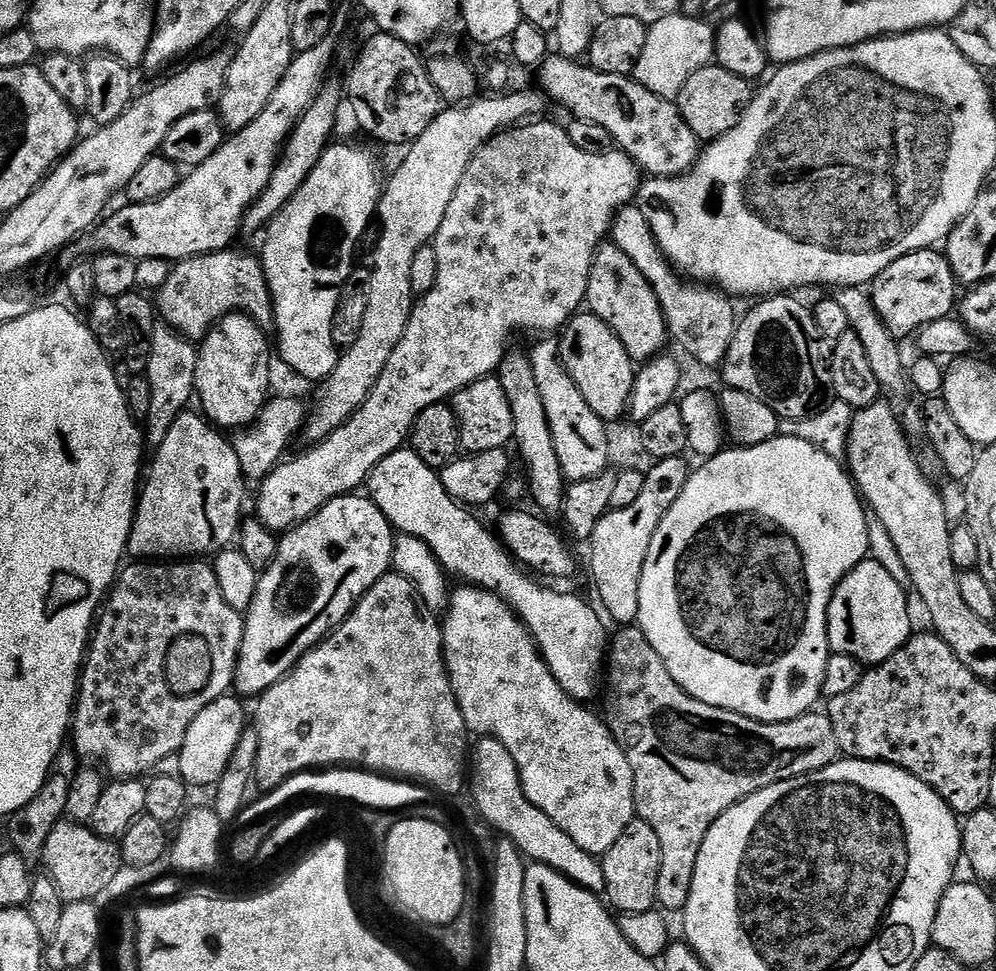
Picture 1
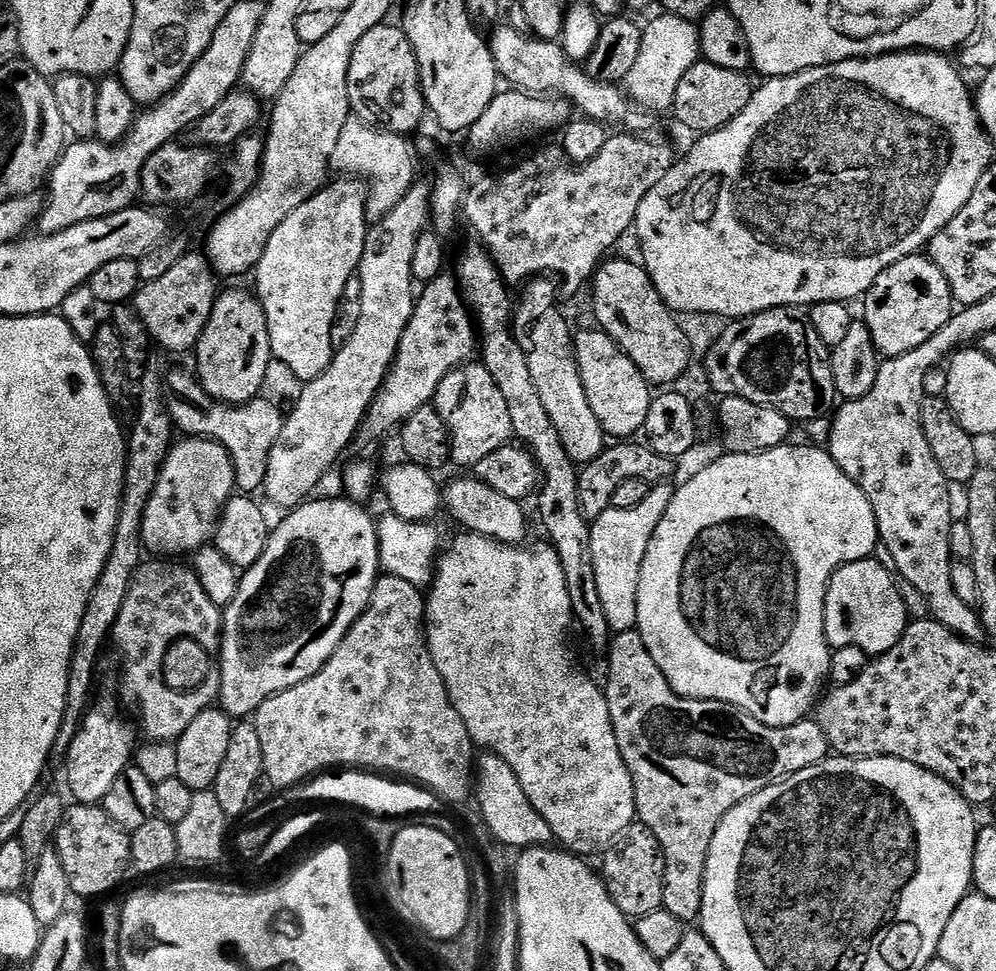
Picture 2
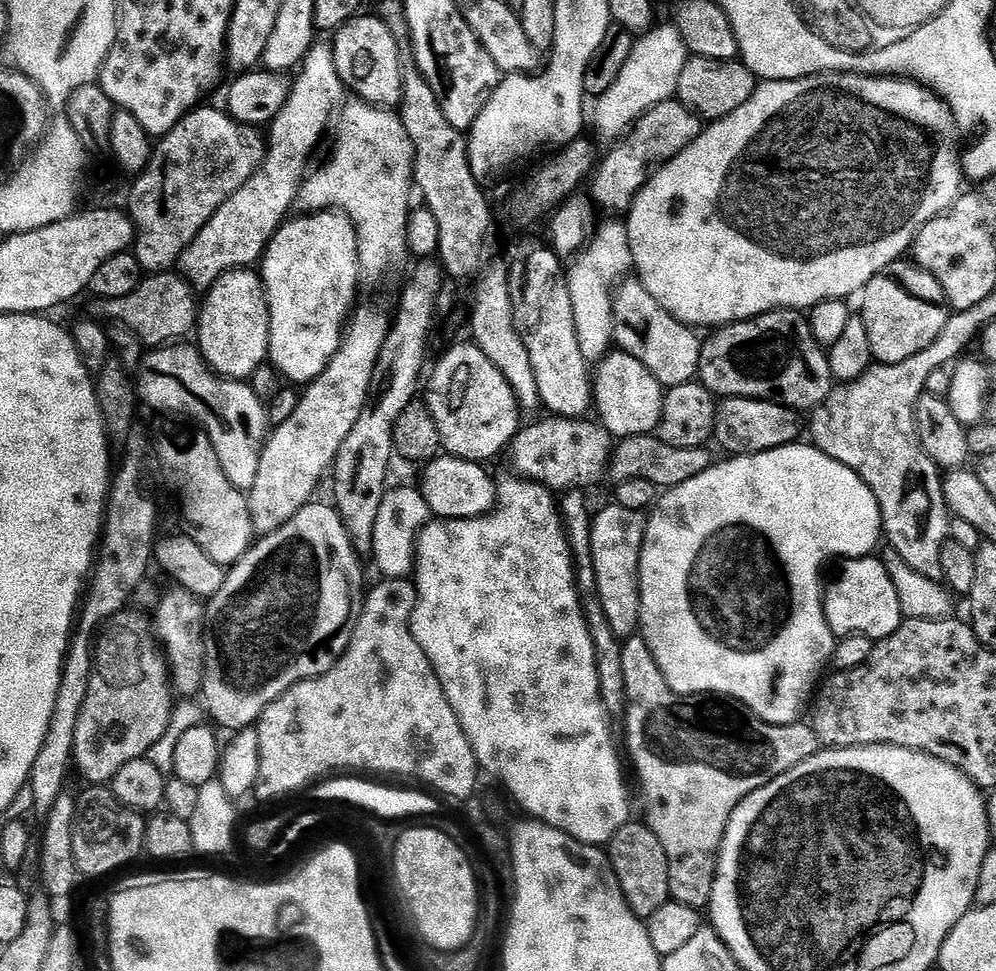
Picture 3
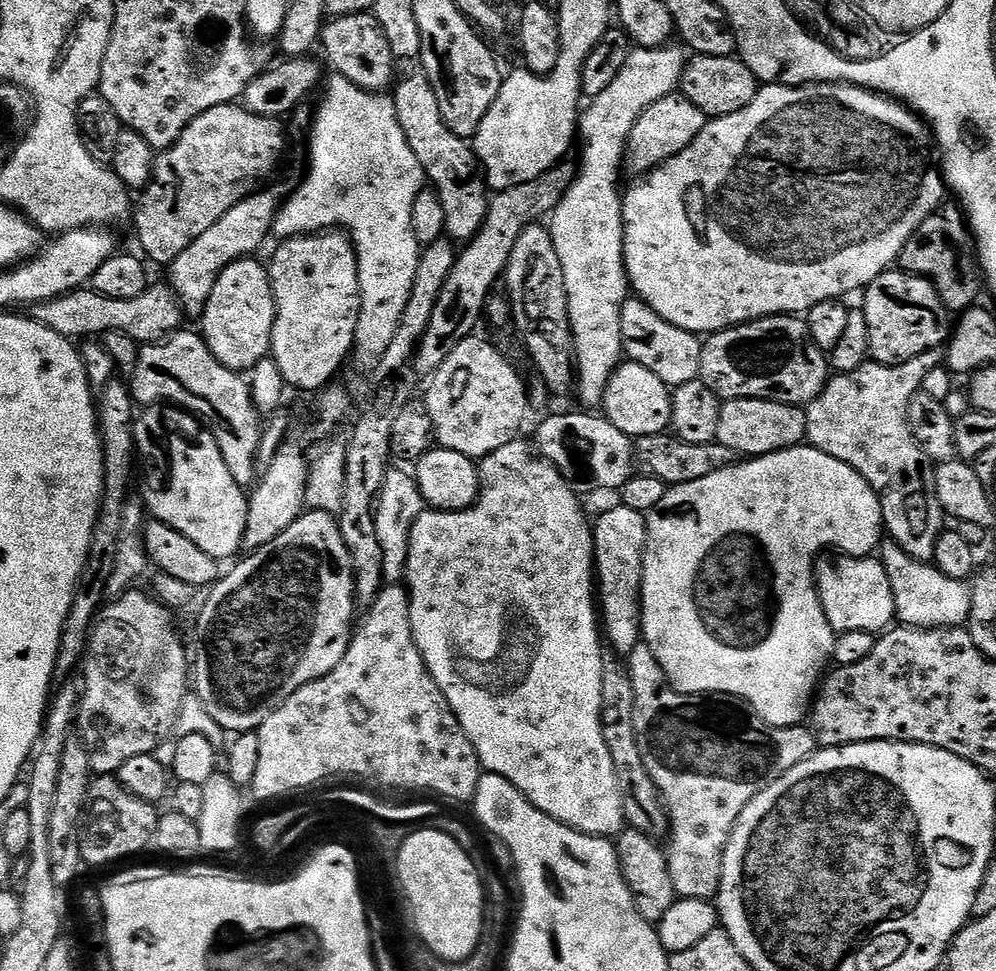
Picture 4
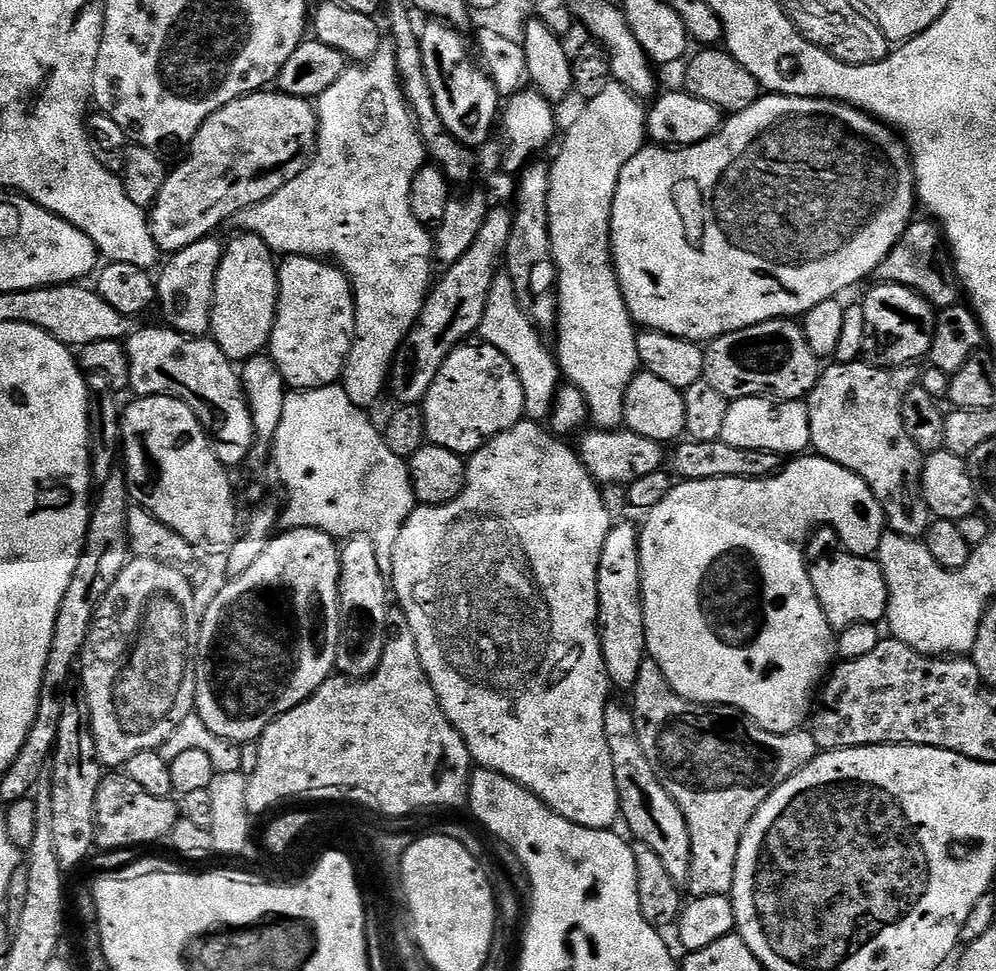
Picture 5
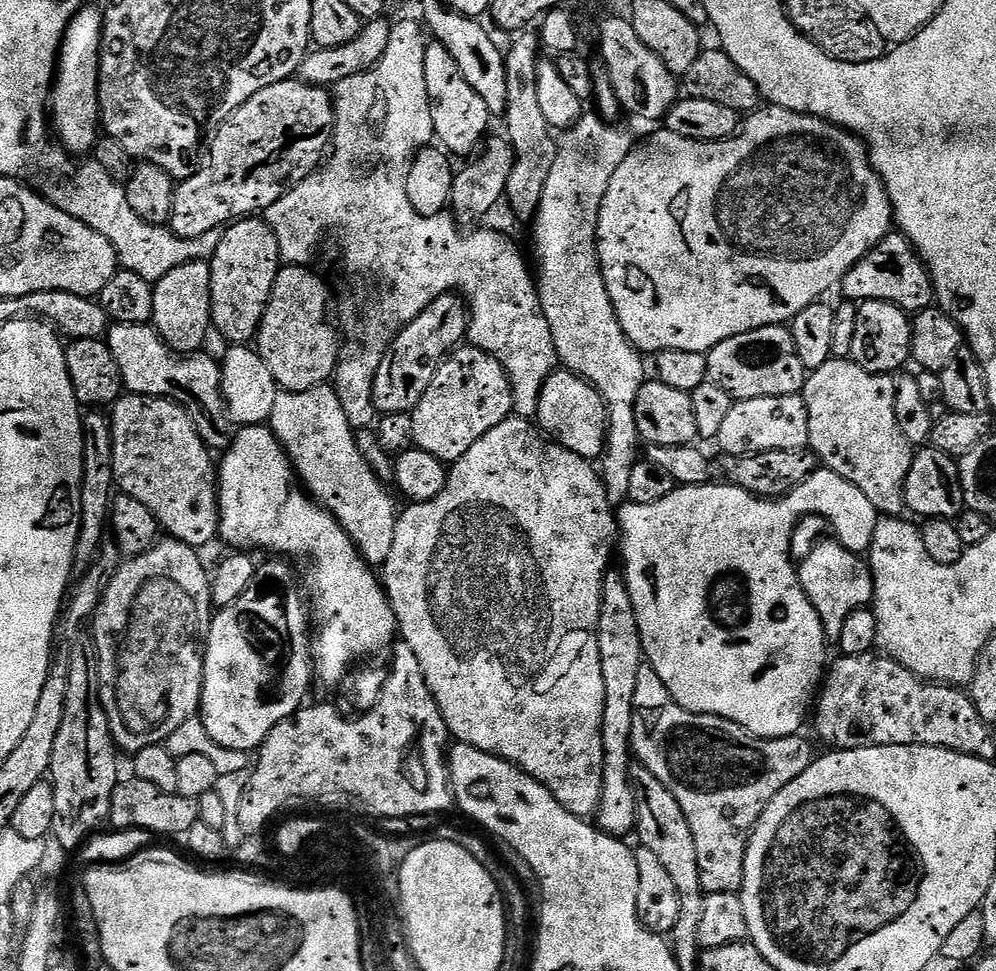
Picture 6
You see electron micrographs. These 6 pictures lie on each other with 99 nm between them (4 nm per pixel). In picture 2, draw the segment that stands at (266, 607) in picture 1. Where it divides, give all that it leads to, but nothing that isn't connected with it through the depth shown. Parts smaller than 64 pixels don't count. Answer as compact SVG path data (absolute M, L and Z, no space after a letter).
M347 498L316 499L291 509L285 515L288 517L271 529L262 558L241 575L234 602L223 609L218 704L233 718L251 717L274 694L318 674L372 603L372 591L382 572L377 521L363 503Z

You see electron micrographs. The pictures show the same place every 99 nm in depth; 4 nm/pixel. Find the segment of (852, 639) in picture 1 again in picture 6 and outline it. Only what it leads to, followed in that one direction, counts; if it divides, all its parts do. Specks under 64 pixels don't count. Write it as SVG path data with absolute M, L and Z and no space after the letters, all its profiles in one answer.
M824 540L805 554L804 561L799 561L798 571L802 590L806 598L810 598L810 606L814 606L825 636L829 641L839 641L846 617L854 614L854 610L869 607L872 603L874 582L867 559L861 553L852 551L847 543Z

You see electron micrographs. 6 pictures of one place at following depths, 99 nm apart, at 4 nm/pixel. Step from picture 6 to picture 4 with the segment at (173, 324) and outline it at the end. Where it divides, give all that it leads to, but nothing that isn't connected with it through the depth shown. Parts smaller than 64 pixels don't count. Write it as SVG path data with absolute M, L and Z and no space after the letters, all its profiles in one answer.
M257 190L247 196L238 206L226 210L202 238L194 238L178 258L174 258L172 264L167 265L166 277L172 292L178 298L180 309L190 321L199 321L204 315L204 307L210 298L210 290L214 290L214 282L222 274L226 266L230 266L235 260L243 260L256 254L256 251L264 244L264 239L272 236L272 223L276 221L276 211L280 209L282 196L276 192L264 192Z

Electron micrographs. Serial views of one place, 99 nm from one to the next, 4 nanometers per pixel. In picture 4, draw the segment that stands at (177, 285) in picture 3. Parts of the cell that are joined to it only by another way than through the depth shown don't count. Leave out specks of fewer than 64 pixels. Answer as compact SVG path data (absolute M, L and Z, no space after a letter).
M164 282L153 283L138 298L130 300L110 300L91 290L77 290L39 305L35 312L35 319L44 327L52 328L59 336L67 337L73 342L80 342L85 338L103 338L108 332L121 332L140 346L159 344L168 339L173 332L181 331L180 320L185 319L178 298Z

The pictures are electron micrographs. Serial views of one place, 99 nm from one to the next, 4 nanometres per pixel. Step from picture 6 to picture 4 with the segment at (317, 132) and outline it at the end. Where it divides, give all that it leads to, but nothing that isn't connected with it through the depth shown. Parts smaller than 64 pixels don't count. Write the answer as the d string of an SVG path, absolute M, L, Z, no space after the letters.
M236 102L214 106L210 110L203 112L198 118L194 118L189 122L186 130L182 130L182 134L177 138L175 144L157 155L156 167L152 170L152 181L139 193L140 201L137 204L135 201L134 220L136 216L136 236L140 239L141 248L139 251L149 261L152 259L154 263L161 264L161 266L172 264L174 258L178 258L178 254L182 254L182 250L186 250L186 246L190 246L190 242L194 242L194 238L202 238L202 234L206 234L206 230L210 230L210 226L214 226L214 222L218 222L218 218L222 218L222 214L226 214L226 210L238 206L238 202L242 202L247 196L257 191L263 185L260 183L280 164L280 155L284 152L284 128L280 124L283 123L279 119L262 118L253 112L249 112L247 108Z

